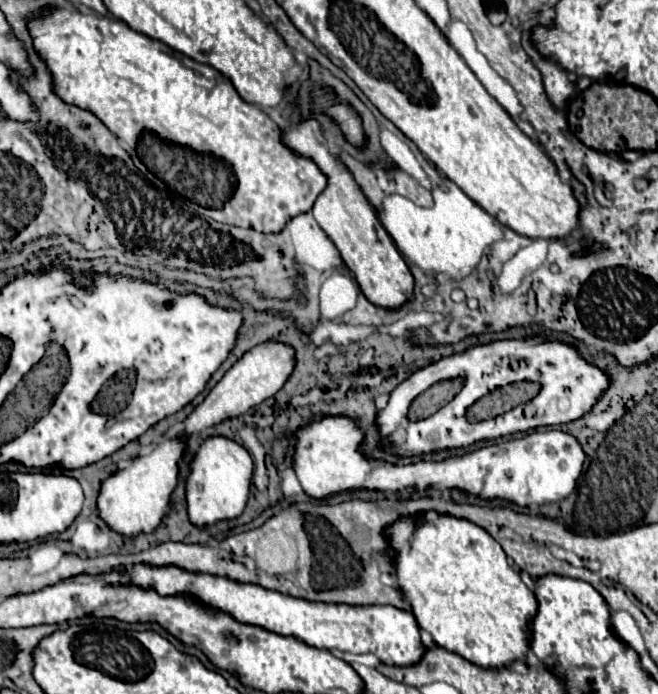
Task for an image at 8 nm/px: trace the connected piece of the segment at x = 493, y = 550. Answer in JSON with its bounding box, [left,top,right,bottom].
[388,511,538,669]

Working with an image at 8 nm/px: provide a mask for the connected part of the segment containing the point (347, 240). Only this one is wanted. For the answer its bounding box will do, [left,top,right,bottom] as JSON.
[282,119,414,311]

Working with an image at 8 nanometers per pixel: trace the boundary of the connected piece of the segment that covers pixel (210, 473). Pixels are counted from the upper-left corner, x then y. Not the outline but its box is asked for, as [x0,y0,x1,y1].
[186,437,252,529]

